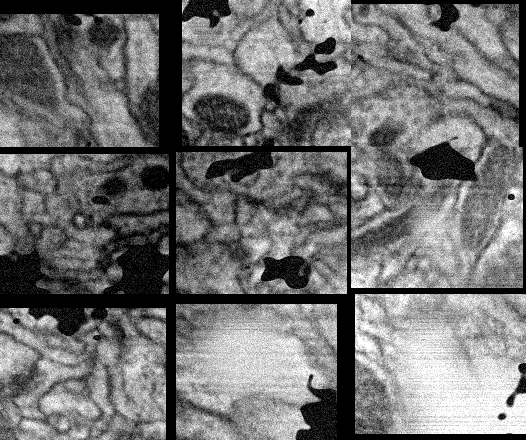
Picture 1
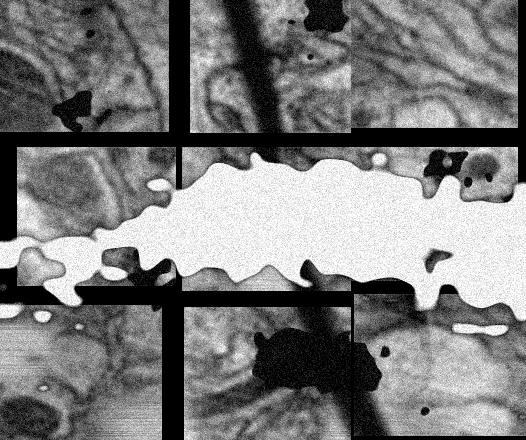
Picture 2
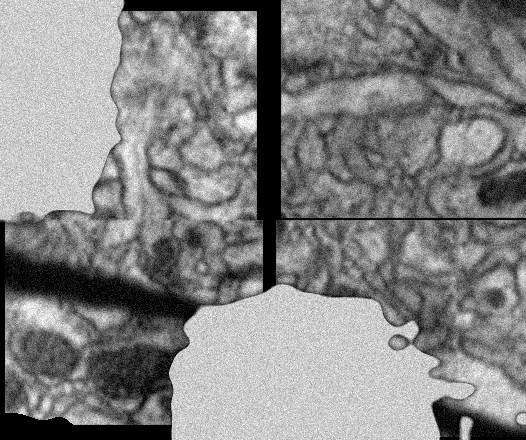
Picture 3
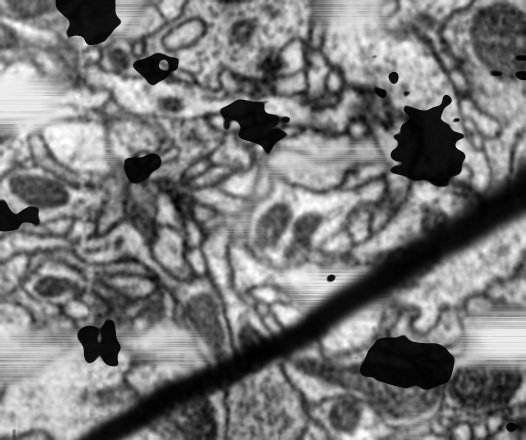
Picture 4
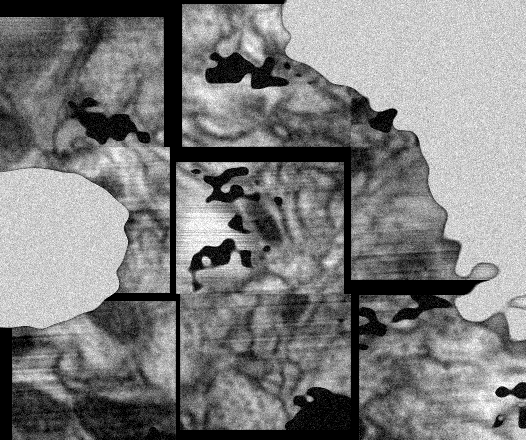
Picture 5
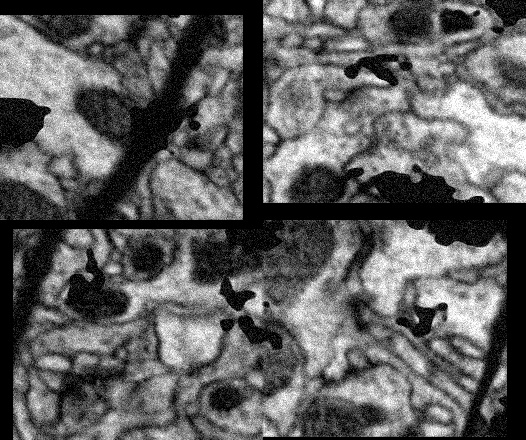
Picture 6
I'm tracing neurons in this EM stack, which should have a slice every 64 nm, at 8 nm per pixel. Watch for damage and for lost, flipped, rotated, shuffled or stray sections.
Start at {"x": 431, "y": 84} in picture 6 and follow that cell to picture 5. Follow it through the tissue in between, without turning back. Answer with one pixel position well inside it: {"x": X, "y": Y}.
{"x": 428, "y": 318}

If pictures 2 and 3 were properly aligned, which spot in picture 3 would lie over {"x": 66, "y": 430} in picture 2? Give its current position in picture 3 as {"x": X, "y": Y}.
{"x": 86, "y": 372}

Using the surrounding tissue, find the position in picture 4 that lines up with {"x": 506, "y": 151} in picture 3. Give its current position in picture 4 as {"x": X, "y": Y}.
{"x": 41, "y": 156}

